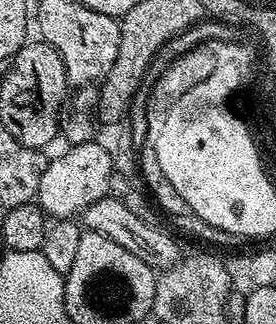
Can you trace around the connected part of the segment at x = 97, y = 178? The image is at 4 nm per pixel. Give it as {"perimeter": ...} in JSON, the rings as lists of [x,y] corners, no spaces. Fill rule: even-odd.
{"perimeter":[[[95,141],[67,146],[63,155],[51,158],[40,177],[36,202],[47,216],[54,219],[68,219],[77,216],[88,205],[111,194],[110,178],[114,175],[114,159]]]}

